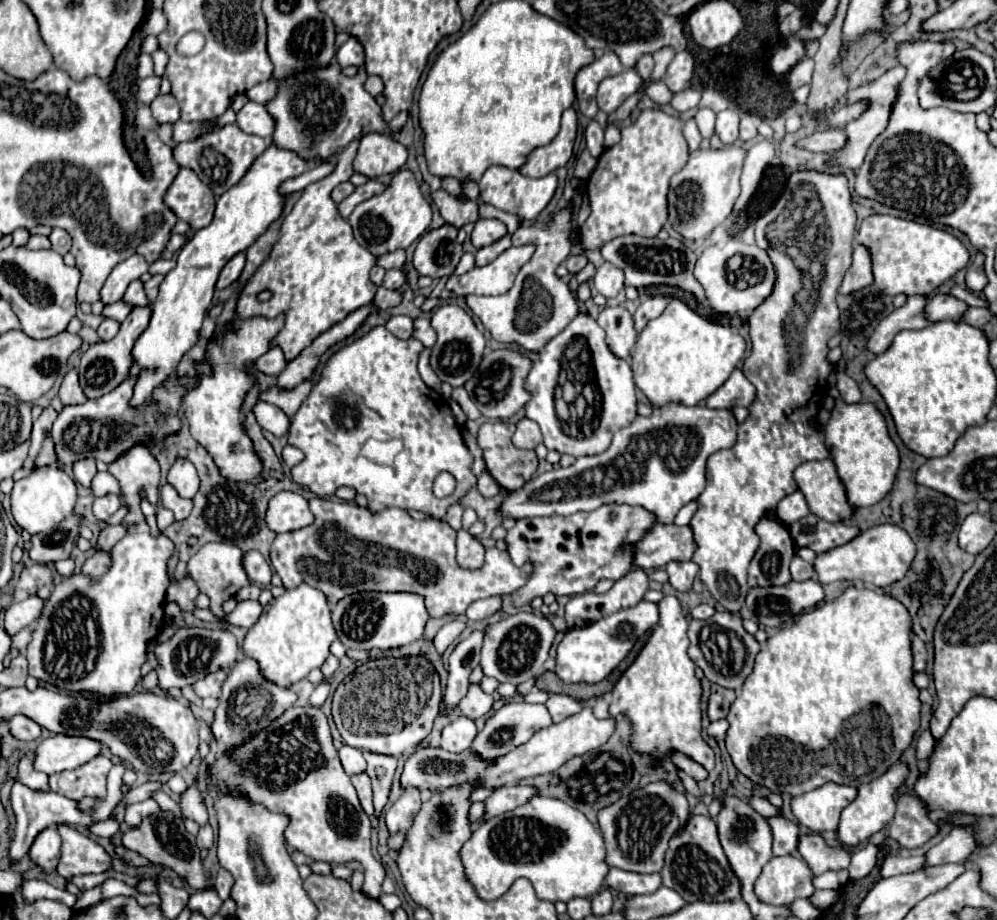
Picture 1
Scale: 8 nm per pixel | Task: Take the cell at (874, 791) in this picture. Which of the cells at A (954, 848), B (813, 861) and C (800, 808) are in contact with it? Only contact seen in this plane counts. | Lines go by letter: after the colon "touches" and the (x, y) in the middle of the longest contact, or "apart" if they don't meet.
A: apart
B: touches (843, 845)
C: touches (844, 808)

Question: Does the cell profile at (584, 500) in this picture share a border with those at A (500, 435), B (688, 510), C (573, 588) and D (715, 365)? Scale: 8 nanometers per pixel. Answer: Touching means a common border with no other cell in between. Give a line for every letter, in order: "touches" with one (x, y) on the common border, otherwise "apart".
A: touches (524, 484)
B: touches (681, 507)
C: touches (592, 510)
D: touches (678, 402)

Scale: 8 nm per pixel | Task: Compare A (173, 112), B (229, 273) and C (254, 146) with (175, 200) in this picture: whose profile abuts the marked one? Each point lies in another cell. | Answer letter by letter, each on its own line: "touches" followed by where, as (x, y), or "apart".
A: apart
B: apart
C: touches (201, 180)

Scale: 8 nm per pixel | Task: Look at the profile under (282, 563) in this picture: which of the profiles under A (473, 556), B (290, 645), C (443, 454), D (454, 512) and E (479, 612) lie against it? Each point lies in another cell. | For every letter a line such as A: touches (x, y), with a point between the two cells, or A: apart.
A: touches (459, 563)
B: touches (315, 588)
C: touches (386, 508)
D: touches (450, 525)
E: touches (478, 600)

